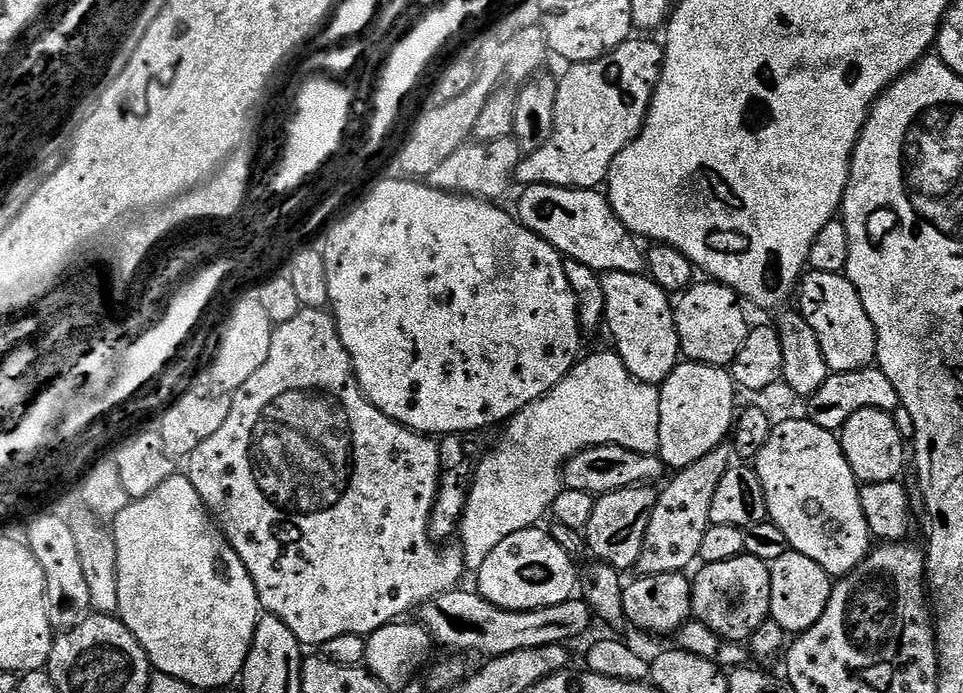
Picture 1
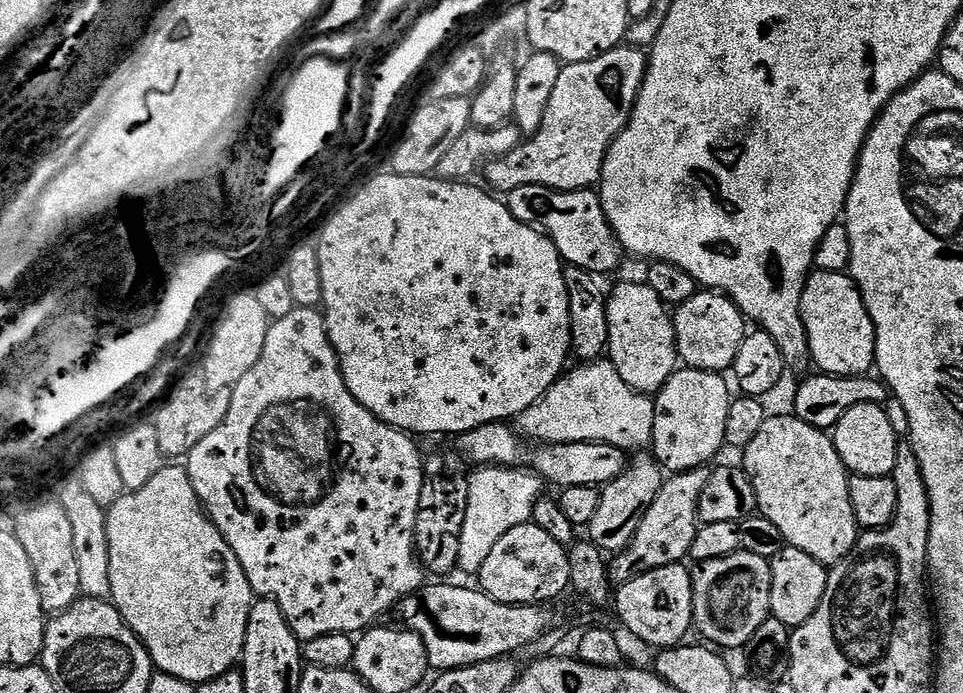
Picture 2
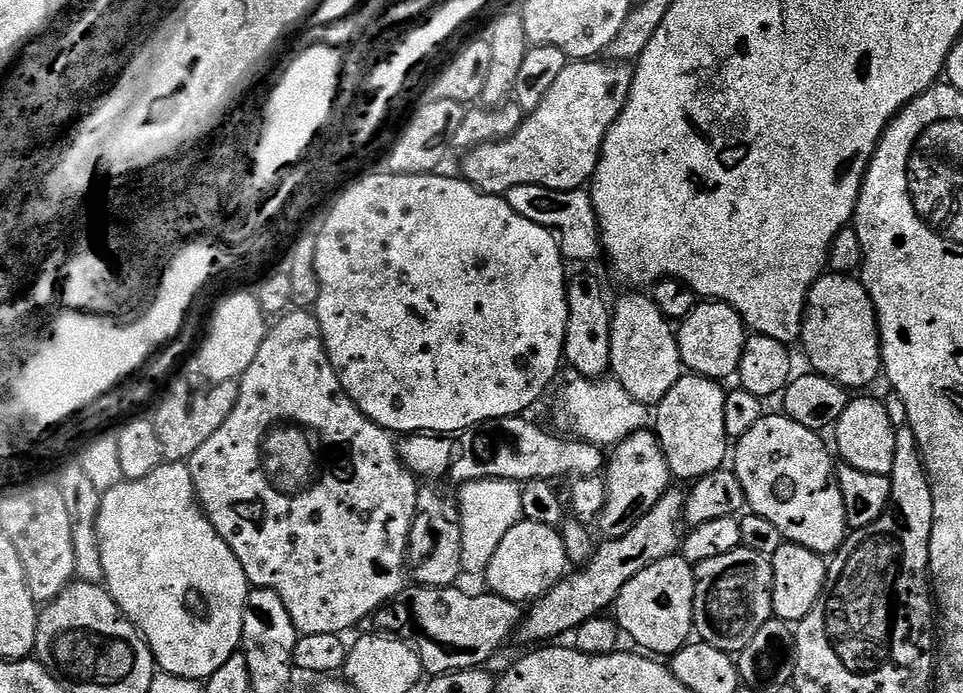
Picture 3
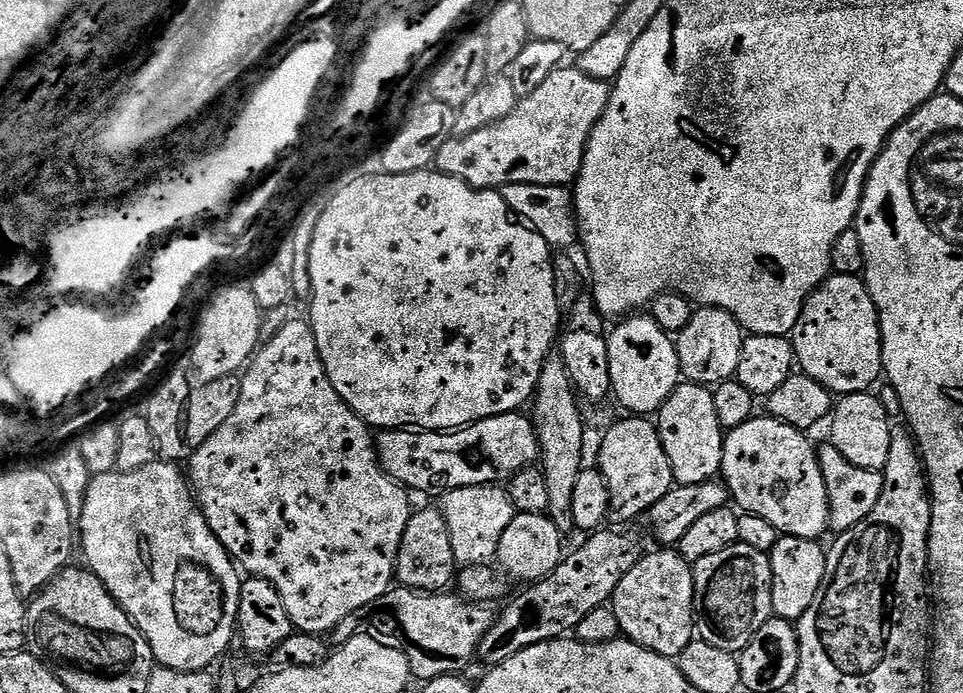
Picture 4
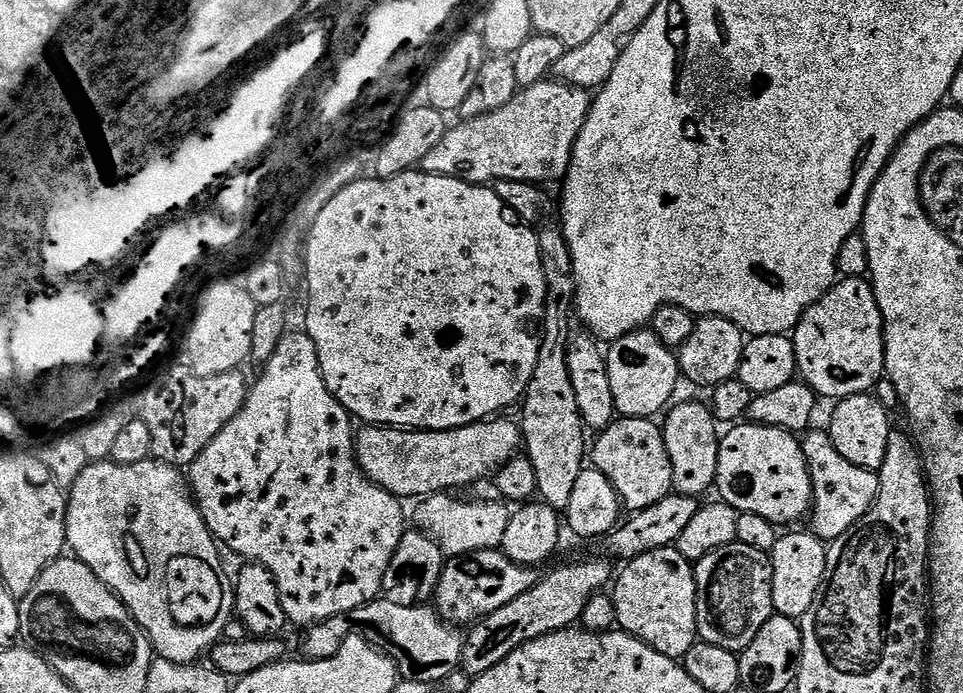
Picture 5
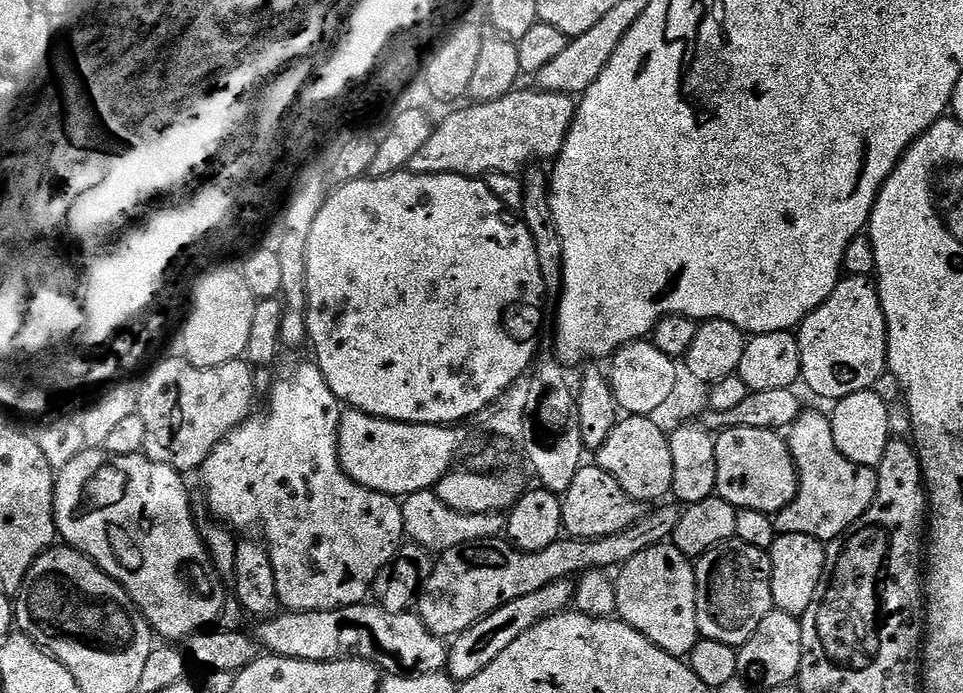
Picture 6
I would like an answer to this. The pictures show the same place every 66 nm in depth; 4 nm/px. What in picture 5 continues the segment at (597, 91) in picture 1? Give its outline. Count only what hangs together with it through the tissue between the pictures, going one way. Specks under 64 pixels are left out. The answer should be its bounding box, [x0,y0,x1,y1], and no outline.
[419,78,592,186]

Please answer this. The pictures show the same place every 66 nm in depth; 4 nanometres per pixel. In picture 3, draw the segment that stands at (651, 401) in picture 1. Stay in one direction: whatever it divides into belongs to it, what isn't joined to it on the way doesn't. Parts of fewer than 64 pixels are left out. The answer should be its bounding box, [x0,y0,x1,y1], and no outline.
[458,378,650,577]

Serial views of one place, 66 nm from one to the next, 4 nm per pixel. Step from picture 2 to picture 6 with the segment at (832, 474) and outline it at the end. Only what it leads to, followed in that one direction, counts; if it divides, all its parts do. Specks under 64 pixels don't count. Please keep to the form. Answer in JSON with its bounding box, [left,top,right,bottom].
[716,428,798,514]

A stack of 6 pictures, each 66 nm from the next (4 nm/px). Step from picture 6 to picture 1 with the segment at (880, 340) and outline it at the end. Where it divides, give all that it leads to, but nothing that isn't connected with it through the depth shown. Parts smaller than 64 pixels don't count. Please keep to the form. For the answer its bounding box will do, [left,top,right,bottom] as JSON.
[798,271,876,373]

